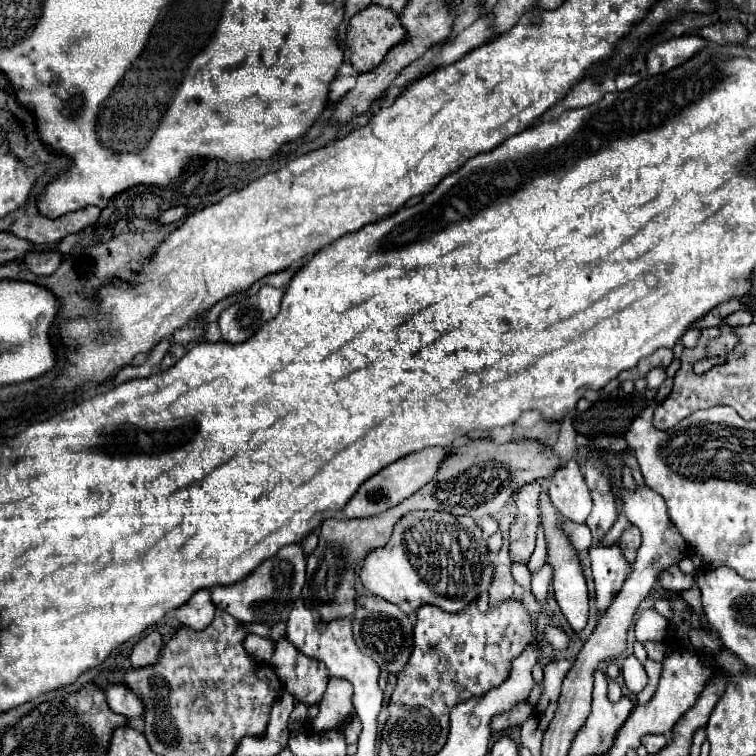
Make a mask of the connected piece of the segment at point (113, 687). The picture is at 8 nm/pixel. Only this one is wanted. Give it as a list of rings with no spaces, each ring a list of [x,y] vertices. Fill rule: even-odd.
[[[108,684],[106,700],[108,700],[108,706],[116,714],[122,714],[130,720],[140,718],[142,712],[144,712],[144,706],[142,706],[140,698],[130,688],[126,688],[124,684]]]

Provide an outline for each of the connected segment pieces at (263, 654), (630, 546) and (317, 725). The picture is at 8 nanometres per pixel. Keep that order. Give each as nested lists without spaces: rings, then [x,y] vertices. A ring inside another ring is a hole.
[[[248,634],[246,636],[246,644],[244,644],[244,648],[246,648],[246,652],[254,658],[254,660],[258,660],[258,662],[270,662],[270,658],[272,658],[272,644],[266,640],[266,638],[262,638],[262,636],[258,636],[258,634]]]
[[[630,526],[630,528],[625,530],[622,536],[620,536],[620,542],[618,542],[618,544],[622,544],[620,548],[624,550],[624,556],[626,556],[628,562],[632,562],[632,560],[636,558],[636,553],[641,543],[638,537],[641,537],[641,533],[635,526]]]
[[[330,678],[328,688],[320,700],[320,712],[309,721],[309,726],[314,732],[334,730],[344,726],[352,714],[352,684],[342,678]]]

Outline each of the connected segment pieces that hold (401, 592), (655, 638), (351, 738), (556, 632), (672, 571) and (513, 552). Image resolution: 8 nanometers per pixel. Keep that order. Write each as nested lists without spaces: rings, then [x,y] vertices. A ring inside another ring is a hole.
[[[414,510],[396,522],[394,532],[384,548],[376,548],[364,558],[358,576],[370,594],[398,604],[406,614],[414,614],[420,604],[434,604],[446,612],[460,612],[478,594],[488,590],[492,580],[492,566],[488,562],[486,540],[472,518],[434,510]]]
[[[644,608],[640,618],[636,620],[636,626],[634,626],[634,632],[636,632],[636,640],[638,642],[660,642],[664,640],[664,632],[666,632],[666,626],[668,626],[668,620],[662,618],[658,612],[654,612],[652,608]]]
[[[352,716],[352,720],[344,726],[344,736],[346,736],[346,742],[348,742],[348,744],[356,744],[356,742],[358,742],[360,732],[362,732],[362,722],[358,720],[358,716]]]
[[[546,626],[544,630],[544,640],[554,648],[554,650],[564,650],[568,644],[568,636],[558,628],[558,626]]]
[[[670,566],[668,570],[662,572],[660,576],[660,584],[670,590],[670,592],[682,592],[682,590],[688,590],[692,584],[694,584],[694,578],[680,572],[678,566]]]
[[[530,482],[522,486],[522,496],[518,496],[516,506],[518,514],[514,518],[514,524],[510,526],[510,560],[512,562],[528,562],[530,554],[534,552],[536,544],[536,532],[538,532],[538,496],[540,496],[540,484]]]

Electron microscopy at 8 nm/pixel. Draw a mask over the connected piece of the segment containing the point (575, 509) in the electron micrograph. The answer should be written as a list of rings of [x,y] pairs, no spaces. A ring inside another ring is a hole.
[[[574,458],[550,478],[550,500],[572,522],[584,522],[592,512],[592,496]]]

